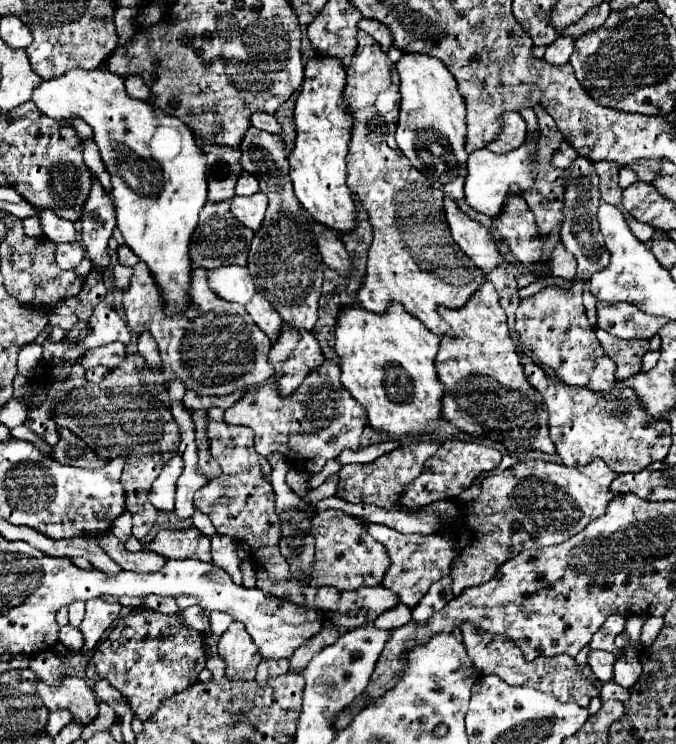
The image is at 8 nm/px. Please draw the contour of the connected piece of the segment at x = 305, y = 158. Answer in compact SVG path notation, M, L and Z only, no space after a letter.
M314 55L308 59L304 69L304 83L298 91L294 107L294 125L296 141L294 149L288 155L290 179L294 195L300 205L318 221L336 231L348 231L354 225L356 209L352 193L346 187L346 163L350 127L352 119L348 117L346 105L342 101L346 69L338 57Z

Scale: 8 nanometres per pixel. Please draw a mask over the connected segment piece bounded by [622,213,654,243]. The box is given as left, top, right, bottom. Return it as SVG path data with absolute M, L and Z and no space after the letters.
M622 213L624 217L626 217L626 223L628 223L628 227L632 229L632 233L642 241L642 243L648 243L650 239L652 239L652 235L654 235L654 229L650 227L650 225L646 225L646 223L640 223L640 221L636 221L632 215L628 215L628 213Z

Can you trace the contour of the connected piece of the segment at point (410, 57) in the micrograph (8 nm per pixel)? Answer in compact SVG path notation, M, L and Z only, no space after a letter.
M402 53L396 63L400 73L400 117L396 129L396 143L400 151L410 159L410 163L424 173L432 185L442 189L452 199L464 199L464 177L466 159L464 137L464 99L456 89L456 79L446 69L446 65L430 55Z

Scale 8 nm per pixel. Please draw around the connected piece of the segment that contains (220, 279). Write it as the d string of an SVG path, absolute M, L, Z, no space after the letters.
M228 265L214 271L208 271L210 287L226 301L236 301L248 305L256 293L256 285L246 267Z

